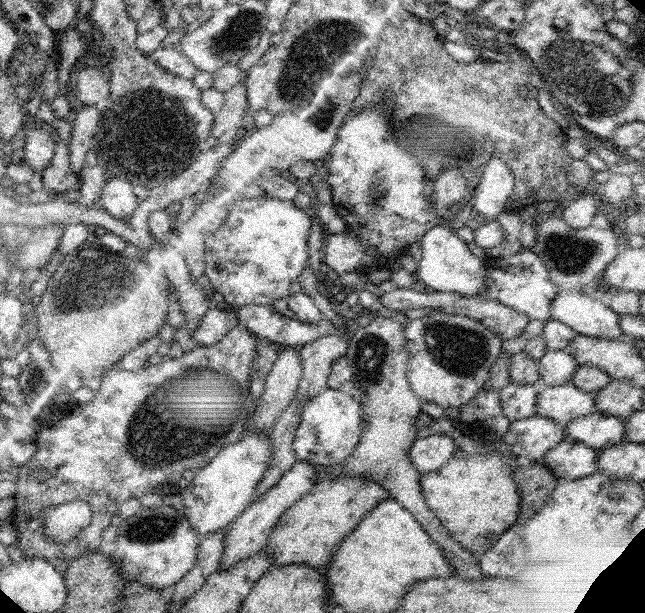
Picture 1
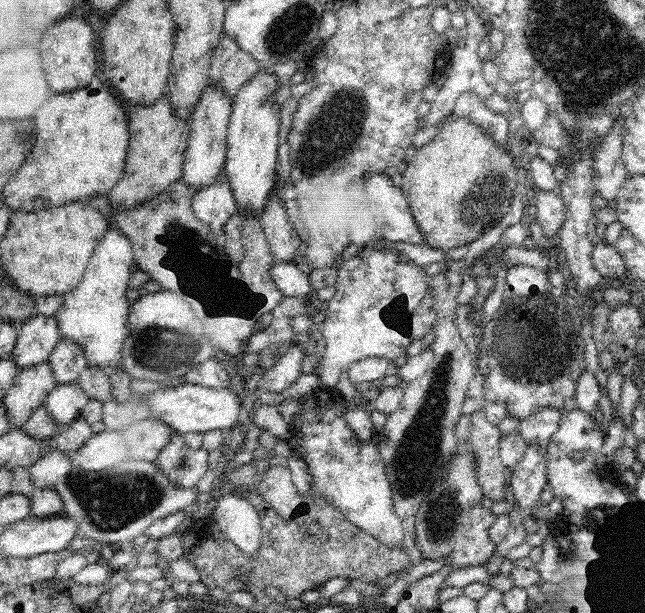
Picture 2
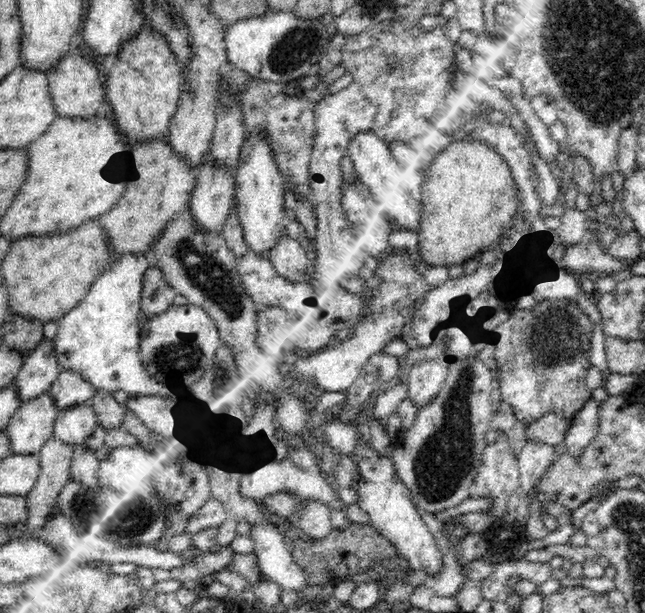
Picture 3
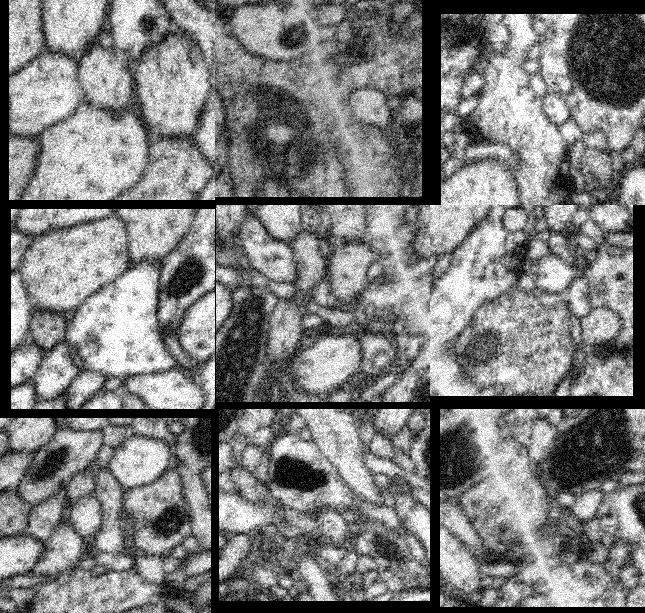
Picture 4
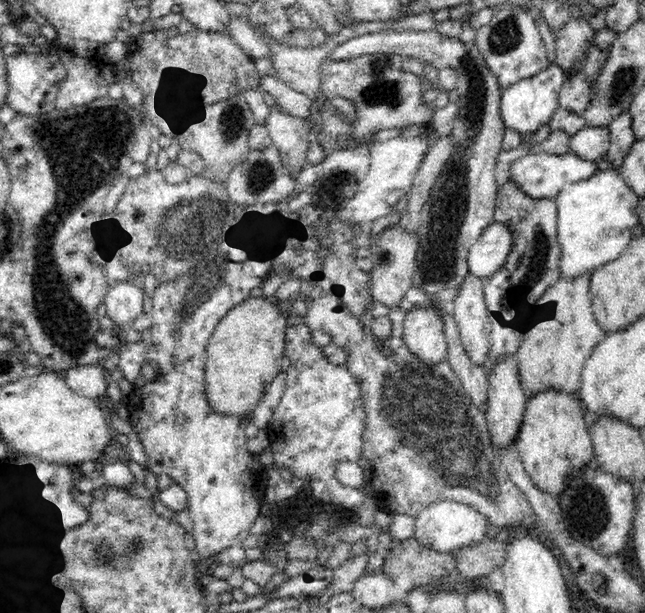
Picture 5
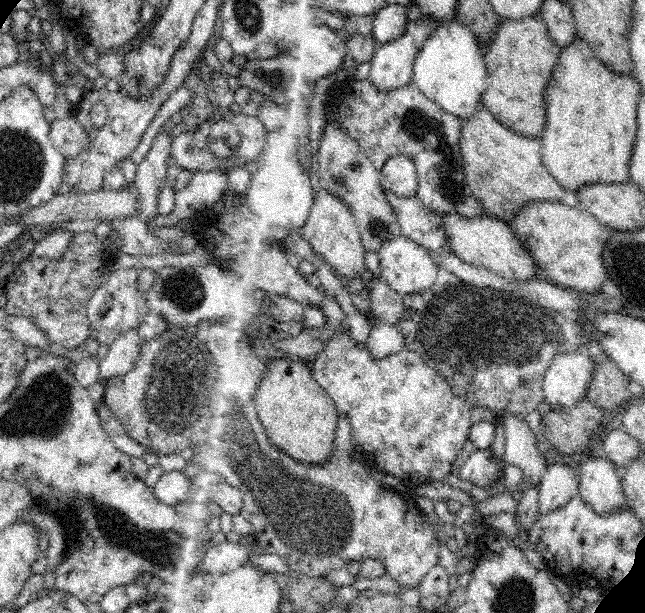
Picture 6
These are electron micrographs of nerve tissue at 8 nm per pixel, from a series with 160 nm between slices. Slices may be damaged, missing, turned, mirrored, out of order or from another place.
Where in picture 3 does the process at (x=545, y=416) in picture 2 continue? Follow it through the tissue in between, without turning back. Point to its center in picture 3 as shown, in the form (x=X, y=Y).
(x=551, y=429)

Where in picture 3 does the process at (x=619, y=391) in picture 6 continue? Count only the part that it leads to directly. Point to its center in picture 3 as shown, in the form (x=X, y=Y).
(x=235, y=1)

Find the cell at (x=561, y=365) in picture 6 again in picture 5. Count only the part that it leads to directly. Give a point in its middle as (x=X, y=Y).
(x=446, y=525)

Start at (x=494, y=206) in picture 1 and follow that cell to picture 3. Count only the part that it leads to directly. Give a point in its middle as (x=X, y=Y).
(x=272, y=551)

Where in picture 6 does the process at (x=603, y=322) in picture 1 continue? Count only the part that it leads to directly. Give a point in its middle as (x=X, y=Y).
(x=315, y=52)

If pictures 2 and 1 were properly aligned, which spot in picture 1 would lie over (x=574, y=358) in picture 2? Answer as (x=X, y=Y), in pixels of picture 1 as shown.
(x=127, y=97)

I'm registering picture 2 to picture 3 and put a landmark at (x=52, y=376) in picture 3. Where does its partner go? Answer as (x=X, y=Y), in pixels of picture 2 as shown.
(x=41, y=361)

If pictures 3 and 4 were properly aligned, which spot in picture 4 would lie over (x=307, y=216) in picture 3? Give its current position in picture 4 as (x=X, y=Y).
(x=317, y=192)

